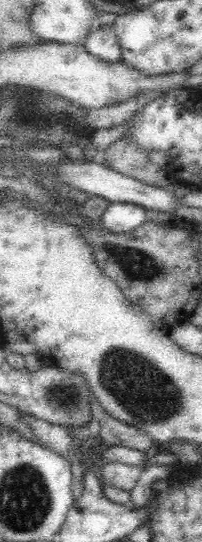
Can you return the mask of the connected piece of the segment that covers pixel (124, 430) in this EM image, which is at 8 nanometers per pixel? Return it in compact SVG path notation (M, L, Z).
M92 399L89 401L89 412L91 412L91 419L99 422L97 441L103 447L119 445L146 453L150 447L155 445L149 438L149 434L107 415L105 410Z

